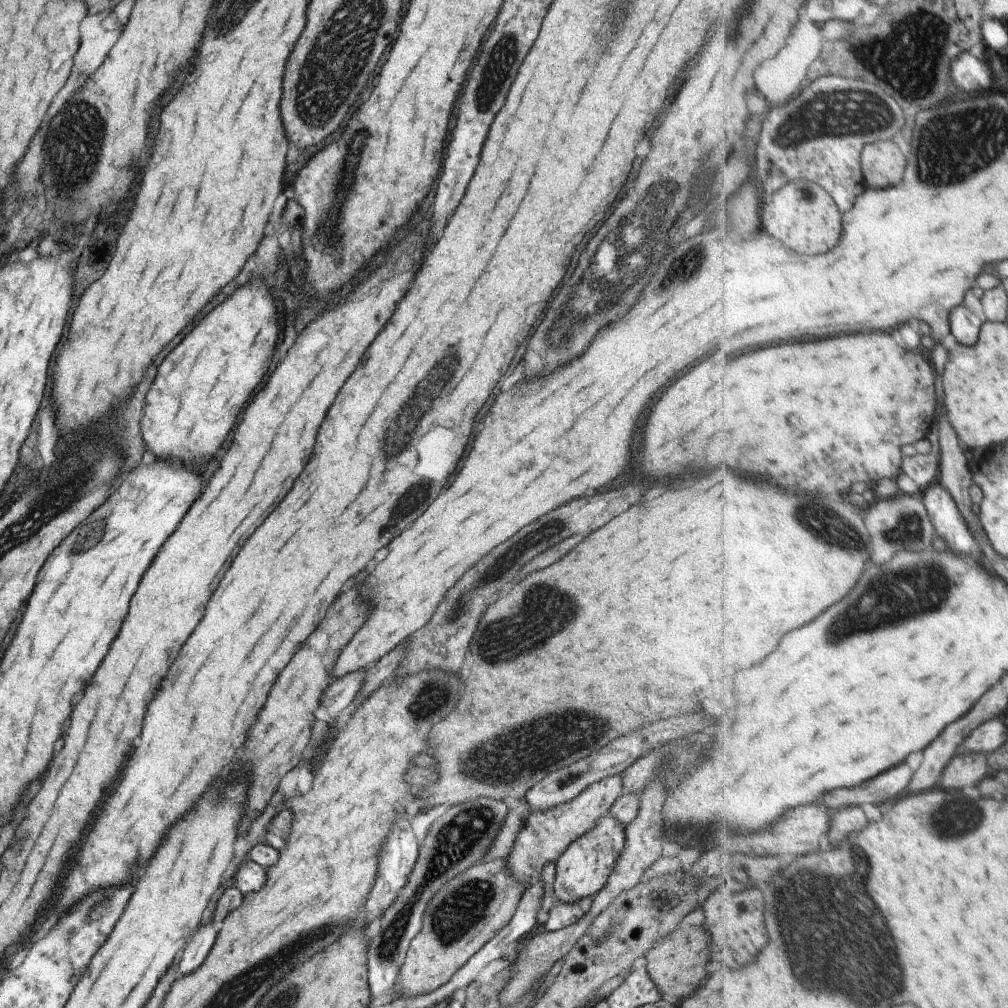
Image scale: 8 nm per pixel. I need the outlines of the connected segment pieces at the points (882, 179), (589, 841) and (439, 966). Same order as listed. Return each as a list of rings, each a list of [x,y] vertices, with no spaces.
[[[877,141],[864,146],[862,169],[871,189],[894,187],[904,179],[909,160],[893,141]]]
[[[609,814],[601,817],[592,829],[576,838],[556,860],[553,884],[551,884],[555,898],[562,903],[571,904],[599,892],[606,883],[608,874],[612,872],[623,847],[624,826]]]
[[[506,858],[473,863],[442,884],[427,901],[421,928],[398,970],[398,994],[426,995],[445,984],[511,920],[522,890],[522,883],[508,872]]]

